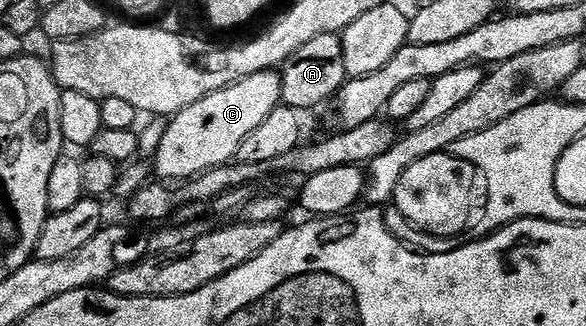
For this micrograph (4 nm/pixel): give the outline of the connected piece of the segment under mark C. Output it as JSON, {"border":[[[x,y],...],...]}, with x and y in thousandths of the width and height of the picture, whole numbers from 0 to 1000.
{"border":[[[473,212],[449,224],[428,224],[428,236],[415,236],[394,261],[346,298],[346,310],[333,310],[333,322],[312,334],[287,368],[288,393],[278,417],[278,433],[271,442],[265,485],[266,546],[275,555],[321,555],[334,549],[350,525],[379,512],[382,500],[399,497],[408,445],[415,445],[415,429],[440,383],[449,383],[449,371],[456,371],[456,359],[462,359],[468,334],[478,325],[481,325],[480,224]]]}

